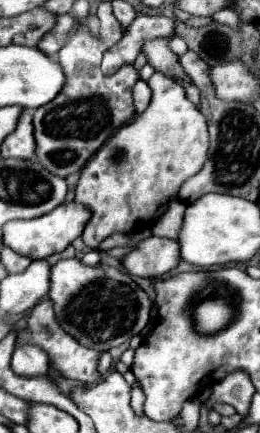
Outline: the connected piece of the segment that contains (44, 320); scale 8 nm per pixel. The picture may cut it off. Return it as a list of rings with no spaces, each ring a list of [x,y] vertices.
[[[49,300],[45,302],[39,302],[31,316],[29,316],[29,328],[27,330],[21,330],[17,334],[17,344],[37,344],[41,346],[49,360],[51,360],[51,366],[61,372],[63,376],[67,378],[73,378],[77,382],[83,382],[83,384],[89,384],[89,382],[97,382],[99,380],[99,372],[97,372],[97,358],[99,358],[99,352],[91,350],[91,348],[85,348],[81,346],[79,342],[75,342],[75,338],[71,338],[57,322],[55,322],[55,314],[53,314],[53,304]]]

